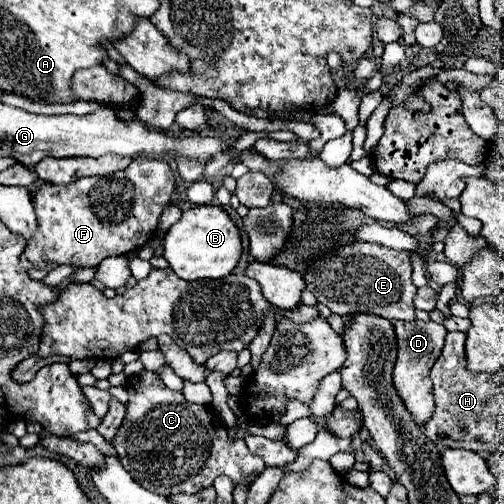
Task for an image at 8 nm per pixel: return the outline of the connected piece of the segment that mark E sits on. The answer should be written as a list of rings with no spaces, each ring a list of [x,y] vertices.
[[[354,242],[346,248],[338,248],[336,254],[324,254],[308,272],[304,272],[306,288],[318,298],[318,304],[326,304],[334,314],[374,314],[386,320],[414,320],[414,294],[416,286],[412,284],[412,256],[414,252],[392,250],[380,244]]]

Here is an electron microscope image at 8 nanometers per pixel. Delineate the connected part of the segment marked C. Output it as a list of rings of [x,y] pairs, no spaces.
[[[144,370],[132,376],[126,384],[130,400],[126,404],[126,418],[112,440],[122,466],[130,476],[150,492],[196,494],[212,486],[214,478],[226,474],[234,486],[244,480],[254,480],[264,472],[264,462],[252,456],[244,440],[230,438],[228,428],[210,406],[188,402],[182,392],[164,386],[158,374]]]

